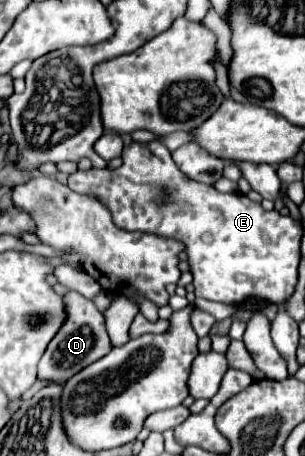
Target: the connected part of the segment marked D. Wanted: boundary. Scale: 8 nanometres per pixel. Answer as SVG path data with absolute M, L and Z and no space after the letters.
M103 289L94 298L94 303L86 297L82 297L78 291L70 291L68 295L64 295L68 319L62 325L62 329L56 333L56 337L50 341L46 353L42 355L42 359L38 363L38 379L64 385L72 375L76 375L90 363L98 361L112 349L110 337L106 333L106 321L104 321L104 315L100 313L109 307L112 300L113 295Z

